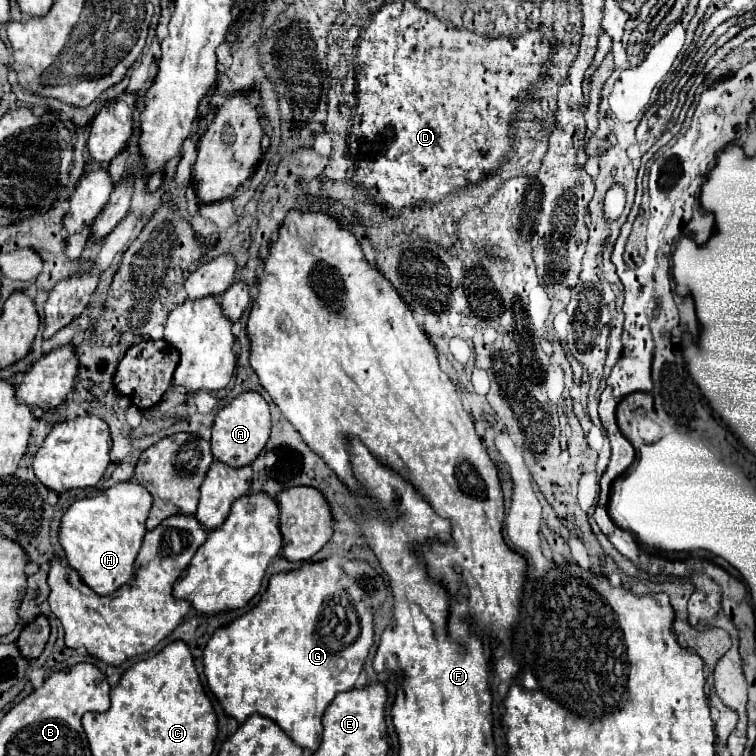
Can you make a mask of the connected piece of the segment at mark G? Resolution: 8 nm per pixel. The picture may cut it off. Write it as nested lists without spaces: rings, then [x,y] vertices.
[[[330,556],[328,560],[320,560],[320,562],[304,562],[296,570],[274,574],[270,578],[270,582],[268,582],[268,588],[266,588],[264,596],[260,598],[258,606],[254,606],[250,612],[238,616],[230,624],[218,628],[214,632],[214,636],[210,638],[210,642],[206,644],[206,650],[204,650],[204,674],[206,674],[210,690],[216,694],[216,698],[222,704],[224,712],[234,716],[238,722],[244,722],[252,714],[262,714],[262,716],[274,720],[298,746],[316,750],[320,746],[320,740],[322,740],[322,730],[324,730],[322,716],[324,716],[328,704],[334,700],[334,696],[338,692],[350,690],[354,686],[358,674],[362,672],[364,660],[366,660],[366,656],[368,656],[368,652],[370,652],[370,648],[374,644],[374,614],[384,604],[388,594],[390,594],[388,582],[372,568],[372,564],[368,560],[348,560],[346,556]]]

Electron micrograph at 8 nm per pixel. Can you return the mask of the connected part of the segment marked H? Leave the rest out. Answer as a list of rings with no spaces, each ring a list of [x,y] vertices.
[[[134,480],[118,482],[94,498],[76,500],[60,524],[60,544],[68,564],[100,596],[112,594],[134,576],[134,562],[146,534],[152,496]]]

